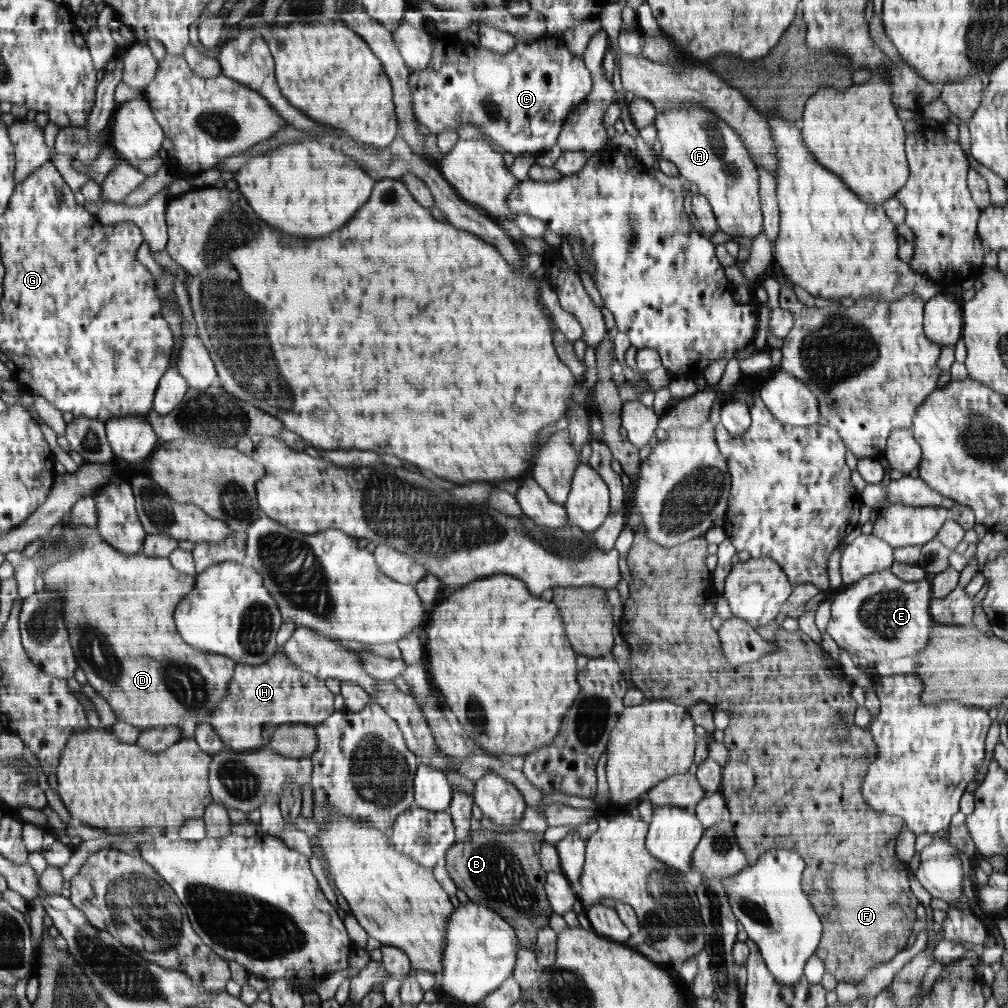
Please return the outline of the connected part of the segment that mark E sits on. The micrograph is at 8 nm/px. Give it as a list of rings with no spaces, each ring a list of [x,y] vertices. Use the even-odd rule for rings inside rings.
[[[895,569],[882,570],[871,575],[867,575],[863,581],[856,582],[850,586],[843,587],[842,593],[838,594],[831,602],[831,618],[827,627],[828,634],[836,641],[838,646],[844,647],[848,651],[849,655],[854,655],[859,658],[865,658],[866,662],[870,663],[871,667],[878,662],[884,660],[895,660],[896,658],[914,657],[917,653],[922,651],[922,648],[927,646],[928,639],[930,638],[931,627],[934,626],[934,621],[930,613],[930,605],[932,600],[932,586],[929,579],[919,582],[904,582],[898,577]]]

